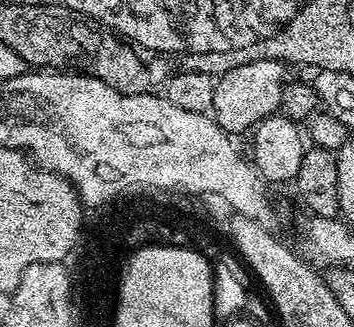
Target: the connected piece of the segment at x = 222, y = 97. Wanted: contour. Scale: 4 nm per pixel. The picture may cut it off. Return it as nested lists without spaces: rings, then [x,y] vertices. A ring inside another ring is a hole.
[[[260,59],[247,65],[239,65],[239,69],[231,69],[226,75],[220,76],[216,80],[211,110],[215,122],[230,133],[245,130],[248,132],[262,119],[278,114],[282,110],[287,86],[285,67],[286,64],[279,59]]]

